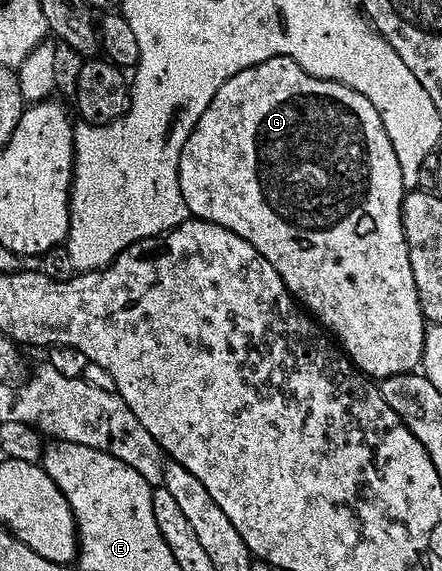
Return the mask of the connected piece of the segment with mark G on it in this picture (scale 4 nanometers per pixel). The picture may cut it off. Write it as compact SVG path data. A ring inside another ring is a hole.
M270 56L257 66L249 66L241 70L241 74L233 74L233 78L229 78L229 82L225 82L225 86L213 94L213 102L205 106L205 114L201 114L189 138L185 138L179 159L179 185L188 213L196 220L208 220L217 226L225 226L225 230L233 230L233 234L245 238L245 242L253 245L267 259L269 266L281 274L292 297L334 337L338 347L350 356L352 364L364 376L402 376L404 372L414 372L420 367L425 321L403 233L403 175L401 166L397 166L397 154L393 154L393 142L389 142L389 134L385 134L385 126L381 126L377 110L373 110L373 102L369 102L365 94L357 94L357 90L344 84L317 78L297 66L297 62L288 56Z

